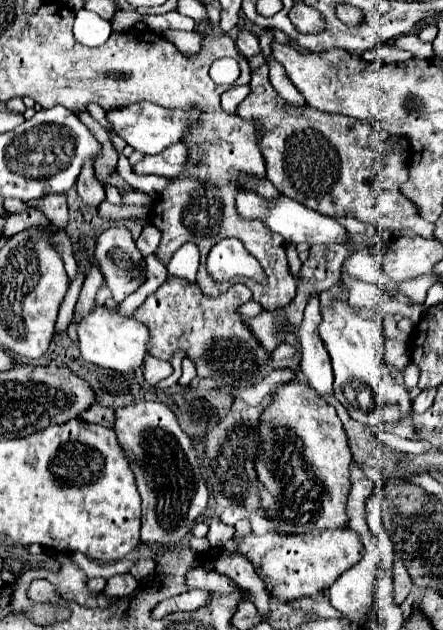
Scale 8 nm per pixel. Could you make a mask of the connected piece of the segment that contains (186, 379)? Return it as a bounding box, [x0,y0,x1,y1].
[179,358,195,386]

